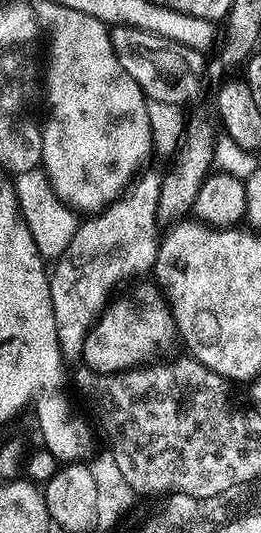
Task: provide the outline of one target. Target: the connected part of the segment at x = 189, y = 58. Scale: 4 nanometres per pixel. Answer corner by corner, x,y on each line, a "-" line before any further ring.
118,25
111,30
114,55
118,55
118,63
122,63
122,71
138,83
149,102
157,101
187,107
191,101
200,97
200,88
206,82
205,54
182,43
172,42
170,39
160,38
158,35
144,33
142,30
132,29
130,26

